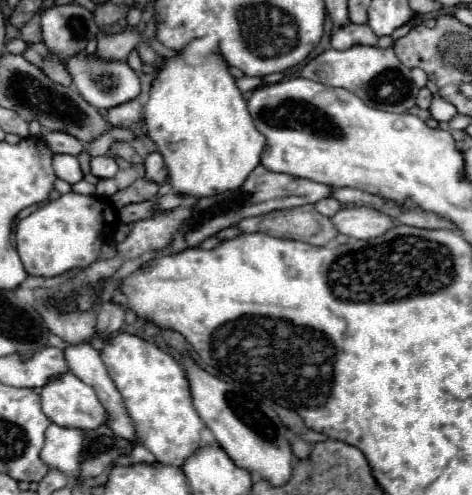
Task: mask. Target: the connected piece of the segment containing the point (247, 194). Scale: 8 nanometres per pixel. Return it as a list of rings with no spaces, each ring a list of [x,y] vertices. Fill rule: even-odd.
[[[256,166],[238,190],[224,192],[224,196],[214,194],[214,196],[198,198],[192,208],[192,216],[182,224],[182,228],[178,232],[174,232],[174,236],[168,244],[168,250],[182,252],[188,248],[196,248],[206,238],[218,234],[224,228],[238,224],[244,218],[262,216],[262,214],[268,214],[274,210],[286,210],[286,208],[296,208],[296,206],[304,206],[304,204],[316,204],[318,200],[328,198],[330,194],[332,194],[332,186],[318,184],[318,182],[312,182],[306,178],[294,178],[290,174],[276,174],[262,166]]]

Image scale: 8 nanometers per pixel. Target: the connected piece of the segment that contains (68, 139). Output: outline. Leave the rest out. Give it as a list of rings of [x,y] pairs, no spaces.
[[[48,132],[44,136],[48,148],[56,154],[72,154],[78,156],[84,150],[84,144],[80,140],[74,140],[74,136],[66,136],[64,132]]]

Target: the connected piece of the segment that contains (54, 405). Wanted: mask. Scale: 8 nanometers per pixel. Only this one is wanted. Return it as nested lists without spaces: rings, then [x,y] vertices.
[[[66,372],[58,378],[52,378],[40,392],[42,398],[42,410],[44,414],[56,422],[58,426],[68,426],[68,428],[82,428],[82,430],[94,430],[98,428],[98,424],[102,424],[104,418],[104,408],[100,404],[100,400],[96,398],[96,392],[88,386],[82,384],[82,380],[78,380],[74,374]]]

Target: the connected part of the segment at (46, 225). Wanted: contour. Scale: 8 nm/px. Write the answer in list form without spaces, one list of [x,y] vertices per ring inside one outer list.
[[[76,192],[62,194],[60,198],[40,206],[26,218],[18,222],[16,228],[16,248],[20,260],[30,276],[52,278],[64,274],[72,268],[86,268],[100,256],[104,236],[110,220],[116,218],[116,210],[106,198],[82,196]]]

